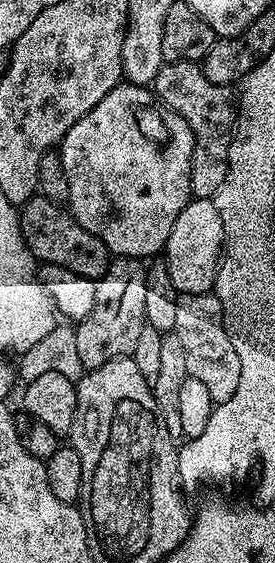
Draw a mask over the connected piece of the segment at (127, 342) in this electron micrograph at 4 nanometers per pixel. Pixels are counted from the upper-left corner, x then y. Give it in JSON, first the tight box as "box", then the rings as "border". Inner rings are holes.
{"box":[74,257,146,371],"border":[[[118,257],[111,262],[106,274],[95,282],[96,301],[88,317],[77,320],[74,327],[77,356],[86,371],[96,369],[113,359],[133,356],[140,329],[146,326],[144,317],[144,289],[146,267],[143,260]]]}

